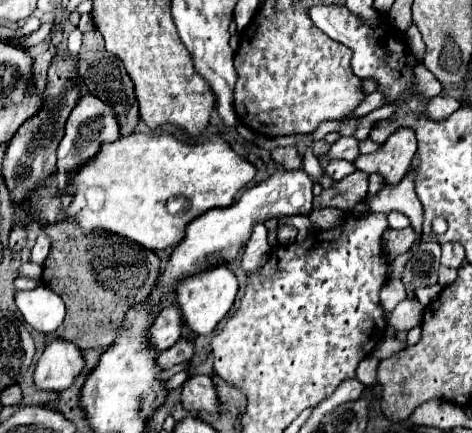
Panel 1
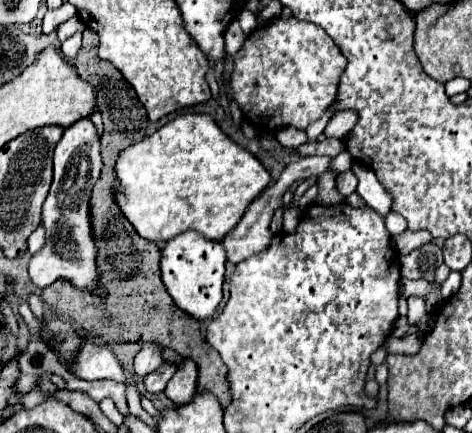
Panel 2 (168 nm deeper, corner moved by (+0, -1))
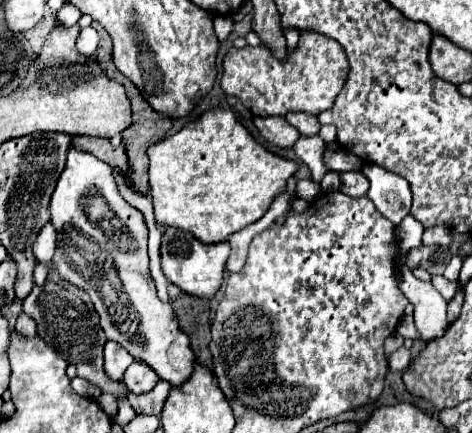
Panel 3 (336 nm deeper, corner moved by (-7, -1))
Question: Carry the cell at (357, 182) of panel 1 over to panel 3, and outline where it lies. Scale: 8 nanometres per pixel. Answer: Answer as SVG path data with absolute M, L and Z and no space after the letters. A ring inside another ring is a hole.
M343 172L341 174L341 192L351 196L351 198L365 196L365 192L367 192L367 178L361 172Z

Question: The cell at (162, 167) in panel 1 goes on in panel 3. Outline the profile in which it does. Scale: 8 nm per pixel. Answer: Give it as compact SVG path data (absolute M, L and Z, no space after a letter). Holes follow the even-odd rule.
M213 108L177 134L147 148L155 220L191 232L201 242L221 242L259 220L271 198L297 172L297 164L257 144L231 110Z

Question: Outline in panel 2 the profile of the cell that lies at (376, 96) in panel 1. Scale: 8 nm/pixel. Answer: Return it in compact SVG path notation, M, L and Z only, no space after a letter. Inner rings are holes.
M352 110L336 112L336 114L330 118L328 126L324 128L324 134L326 134L328 138L340 138L340 140L342 140L342 138L348 134L348 130L352 130L352 126L356 124L356 120L358 120L358 116L356 116L356 112L352 112Z

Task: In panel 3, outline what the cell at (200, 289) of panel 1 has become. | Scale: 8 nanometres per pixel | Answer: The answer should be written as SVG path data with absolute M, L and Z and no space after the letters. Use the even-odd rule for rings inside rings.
M167 228L163 234L163 242L161 242L163 274L167 276L169 282L173 282L185 294L211 300L221 286L227 258L229 258L229 242L203 244L193 234L187 234L175 228Z

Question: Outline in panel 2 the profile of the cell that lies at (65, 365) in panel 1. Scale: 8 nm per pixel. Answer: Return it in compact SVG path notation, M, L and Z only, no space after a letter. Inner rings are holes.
M88 340L84 348L76 356L76 364L72 366L72 374L82 380L116 380L124 382L122 366L110 346L96 344Z

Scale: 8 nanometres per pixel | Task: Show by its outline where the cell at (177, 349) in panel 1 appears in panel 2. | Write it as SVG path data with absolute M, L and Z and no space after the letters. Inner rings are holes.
M164 362L156 372L152 372L152 374L148 374L146 378L144 378L144 392L146 394L160 394L162 390L164 390L164 386L166 386L166 382L172 378L172 370L174 370L174 366L172 364L168 364L168 362Z

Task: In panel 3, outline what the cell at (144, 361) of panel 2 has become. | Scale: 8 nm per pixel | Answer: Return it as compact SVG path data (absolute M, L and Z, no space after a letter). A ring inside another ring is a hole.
M135 360L135 362L125 370L123 382L127 384L127 388L129 388L131 392L141 394L141 392L153 390L153 386L159 382L159 376L155 374L155 370L151 370L151 366L147 366L147 364L141 362L141 360Z

